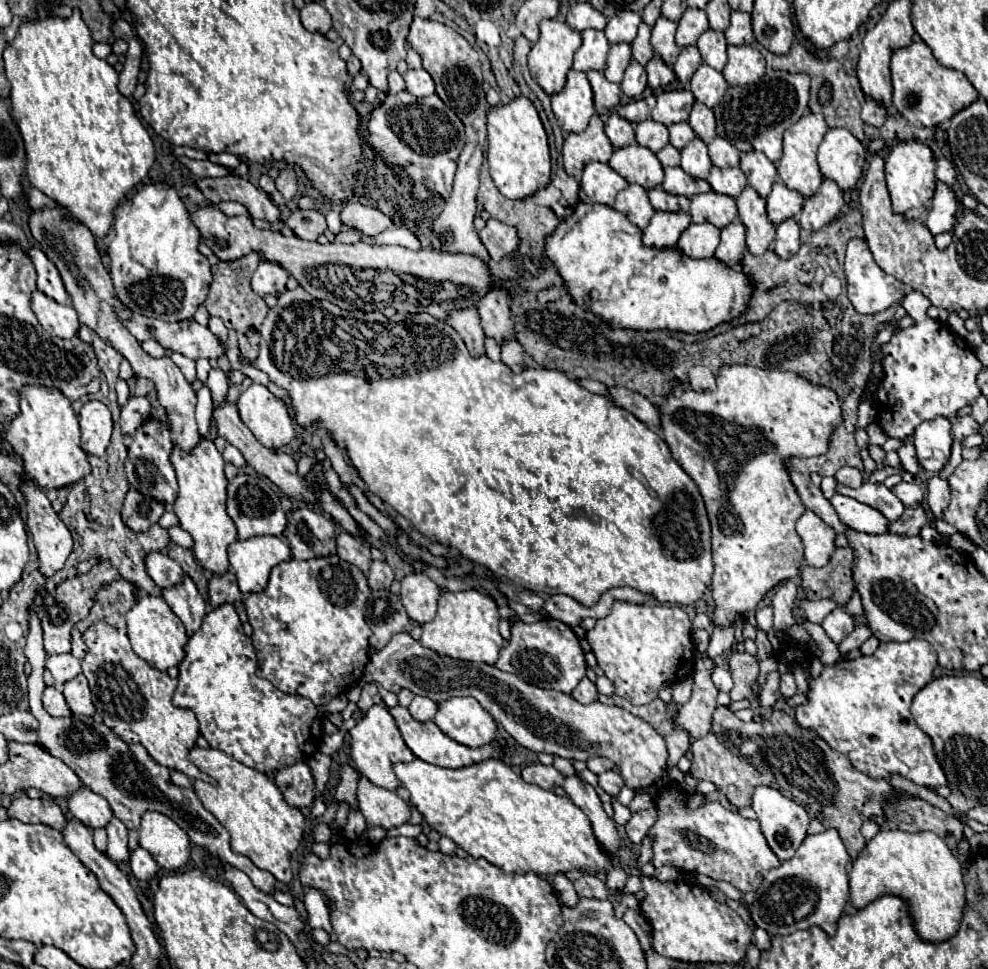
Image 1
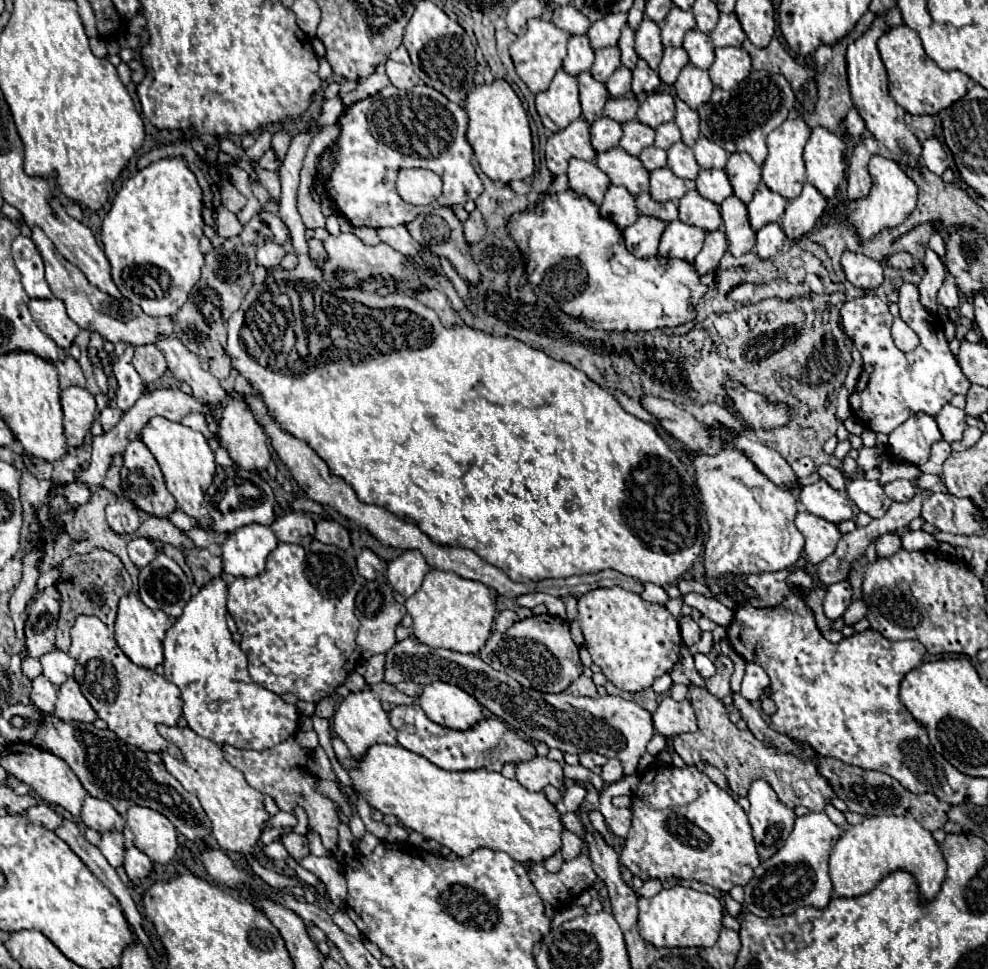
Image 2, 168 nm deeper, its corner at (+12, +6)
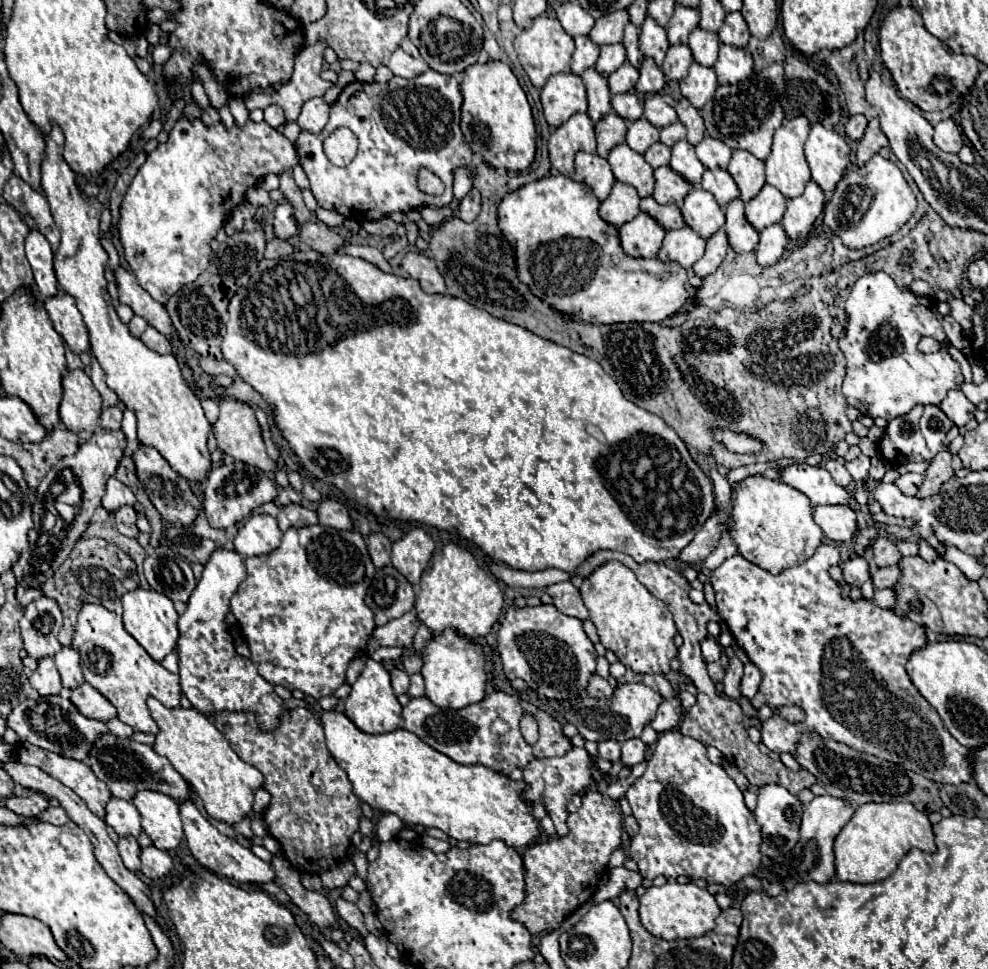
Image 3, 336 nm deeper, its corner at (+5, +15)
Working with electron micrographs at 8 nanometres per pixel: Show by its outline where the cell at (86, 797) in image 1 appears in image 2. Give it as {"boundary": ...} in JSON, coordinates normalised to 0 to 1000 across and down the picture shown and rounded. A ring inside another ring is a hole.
{"boundary":[[[87,822],[85,833],[83,833],[83,847],[87,853],[107,860],[107,858],[121,858],[128,853],[128,845],[109,829],[97,822]]]}

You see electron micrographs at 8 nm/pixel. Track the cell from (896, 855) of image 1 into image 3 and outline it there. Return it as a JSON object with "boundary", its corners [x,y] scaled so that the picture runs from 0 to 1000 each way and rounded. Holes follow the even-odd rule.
{"boundary":[[[873,830],[865,836],[863,844],[845,865],[845,906],[863,912],[892,910],[906,900],[910,885],[914,885],[922,875],[930,875],[938,881],[946,879],[946,861],[938,840],[930,838],[924,830]]]}

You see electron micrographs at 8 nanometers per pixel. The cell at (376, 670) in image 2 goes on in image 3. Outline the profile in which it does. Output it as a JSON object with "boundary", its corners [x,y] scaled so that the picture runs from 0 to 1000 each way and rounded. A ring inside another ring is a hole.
{"boundary":[[[412,632],[406,638],[396,640],[386,648],[380,648],[380,652],[371,665],[373,675],[384,667],[402,667],[408,671],[416,669],[418,654],[422,652],[422,646],[424,646],[424,638],[416,632]]]}

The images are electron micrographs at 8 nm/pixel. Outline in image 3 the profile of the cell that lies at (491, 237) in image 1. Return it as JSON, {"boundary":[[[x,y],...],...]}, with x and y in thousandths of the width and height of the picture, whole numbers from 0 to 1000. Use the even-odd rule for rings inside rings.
{"boundary":[[[479,196],[465,208],[465,225],[477,229],[481,227],[481,223],[485,223],[485,215],[487,215],[487,202],[483,196]]]}

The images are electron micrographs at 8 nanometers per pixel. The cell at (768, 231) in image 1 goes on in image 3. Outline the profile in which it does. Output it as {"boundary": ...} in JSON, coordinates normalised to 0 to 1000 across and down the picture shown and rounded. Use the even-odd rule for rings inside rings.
{"boundary":[[[746,204],[740,211],[736,211],[734,221],[736,221],[734,239],[738,244],[740,256],[744,260],[760,260],[760,258],[764,258],[764,254],[768,250],[768,239],[756,229],[752,206]]]}

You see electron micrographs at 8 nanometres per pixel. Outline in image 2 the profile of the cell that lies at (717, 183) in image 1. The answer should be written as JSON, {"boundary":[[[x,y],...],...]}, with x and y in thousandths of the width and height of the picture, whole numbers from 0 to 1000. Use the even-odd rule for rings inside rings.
{"boundary":[[[711,174],[706,185],[704,185],[704,197],[713,205],[729,212],[735,203],[741,201],[741,191],[739,191],[737,181],[733,176],[729,176],[729,174]]]}

